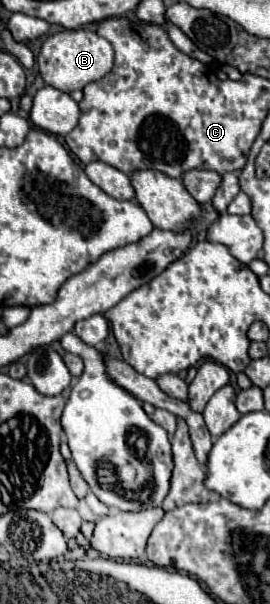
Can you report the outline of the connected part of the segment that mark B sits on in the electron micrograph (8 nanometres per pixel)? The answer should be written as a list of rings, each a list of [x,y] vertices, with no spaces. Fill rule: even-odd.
[[[88,29],[60,31],[48,35],[38,53],[38,69],[44,83],[64,93],[70,93],[74,89],[84,89],[88,83],[102,79],[112,69],[112,63],[114,63],[112,45],[104,37]]]

